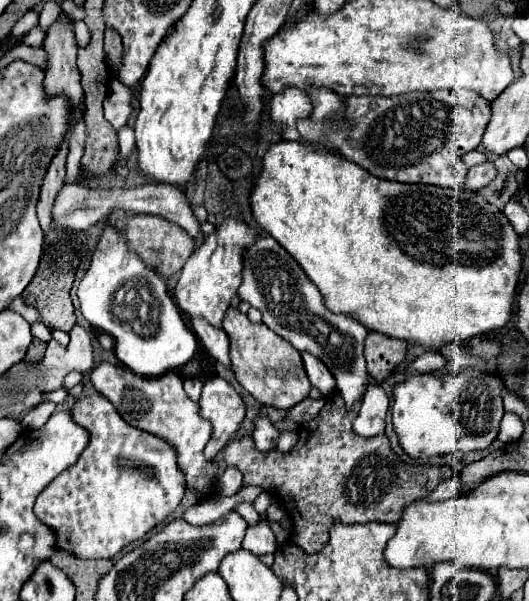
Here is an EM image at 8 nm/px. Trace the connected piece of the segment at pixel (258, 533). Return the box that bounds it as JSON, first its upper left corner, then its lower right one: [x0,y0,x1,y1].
[244,519,278,555]

